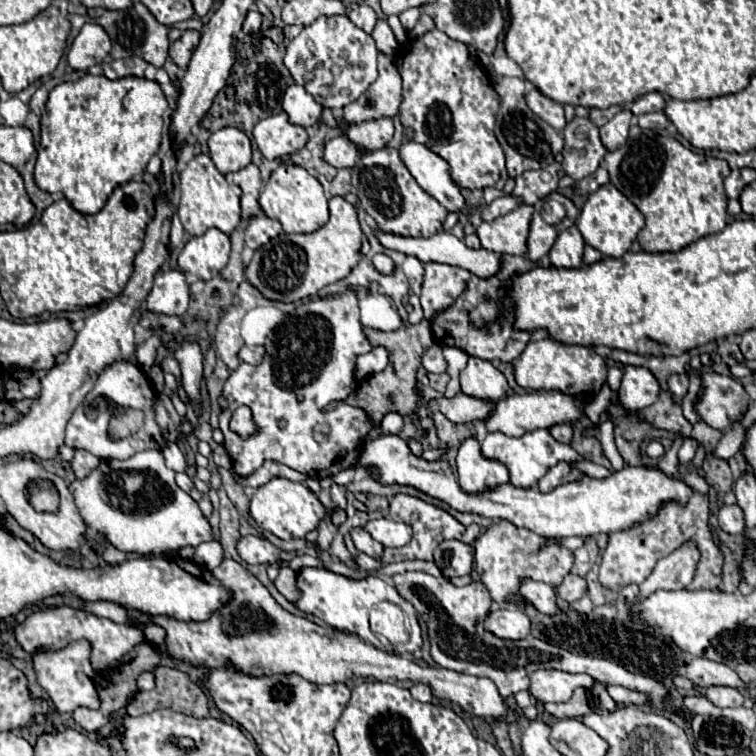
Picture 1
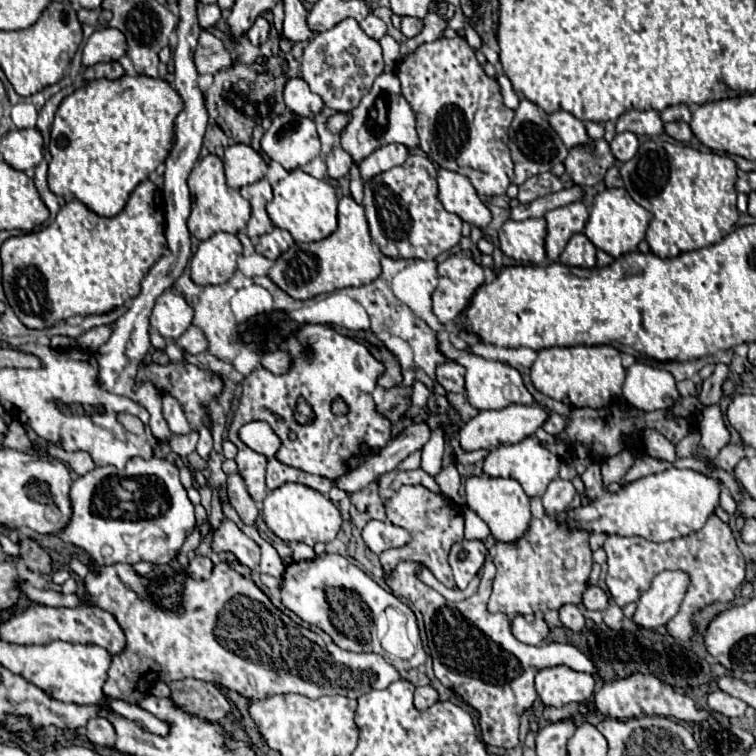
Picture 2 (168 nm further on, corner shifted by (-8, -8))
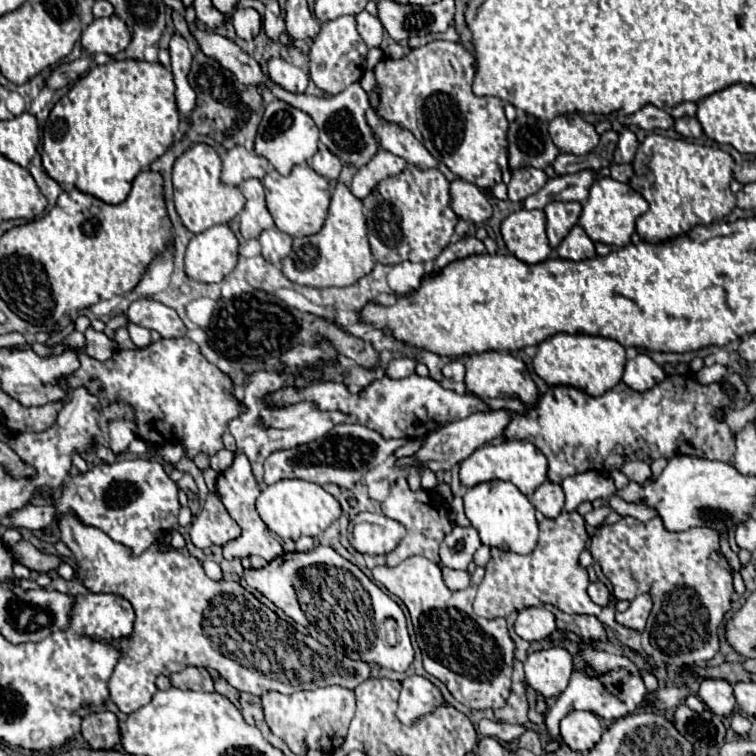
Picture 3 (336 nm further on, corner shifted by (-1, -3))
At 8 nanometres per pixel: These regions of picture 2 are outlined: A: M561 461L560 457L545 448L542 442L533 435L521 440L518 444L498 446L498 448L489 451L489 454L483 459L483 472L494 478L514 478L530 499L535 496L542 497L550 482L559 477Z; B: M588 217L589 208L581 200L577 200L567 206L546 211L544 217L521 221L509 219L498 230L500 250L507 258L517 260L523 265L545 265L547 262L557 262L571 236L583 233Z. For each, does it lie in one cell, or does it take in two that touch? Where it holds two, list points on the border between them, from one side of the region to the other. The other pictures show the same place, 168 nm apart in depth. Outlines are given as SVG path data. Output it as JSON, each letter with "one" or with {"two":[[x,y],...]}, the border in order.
{"A":"one","B":{"two":[[542,217],[546,223],[544,250],[548,261]]}}

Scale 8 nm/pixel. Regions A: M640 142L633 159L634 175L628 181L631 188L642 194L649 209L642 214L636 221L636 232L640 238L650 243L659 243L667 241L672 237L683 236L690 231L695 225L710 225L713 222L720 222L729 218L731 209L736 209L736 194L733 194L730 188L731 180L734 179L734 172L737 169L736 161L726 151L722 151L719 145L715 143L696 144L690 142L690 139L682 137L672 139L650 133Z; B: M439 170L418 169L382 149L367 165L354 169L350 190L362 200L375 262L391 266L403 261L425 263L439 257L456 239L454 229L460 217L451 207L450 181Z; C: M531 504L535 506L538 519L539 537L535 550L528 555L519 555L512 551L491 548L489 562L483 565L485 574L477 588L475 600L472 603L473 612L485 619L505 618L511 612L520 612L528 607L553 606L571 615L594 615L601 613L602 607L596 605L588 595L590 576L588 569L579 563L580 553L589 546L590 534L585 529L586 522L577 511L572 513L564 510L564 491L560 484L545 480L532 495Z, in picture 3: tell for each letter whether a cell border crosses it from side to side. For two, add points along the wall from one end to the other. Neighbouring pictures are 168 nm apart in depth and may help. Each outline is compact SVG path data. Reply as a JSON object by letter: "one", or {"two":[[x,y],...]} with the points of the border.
{"A":"one","B":{"two":[[407,164],[397,174],[384,178],[362,200]]},"C":{"two":[[563,509],[554,518],[549,518],[539,512],[537,513]]}}

